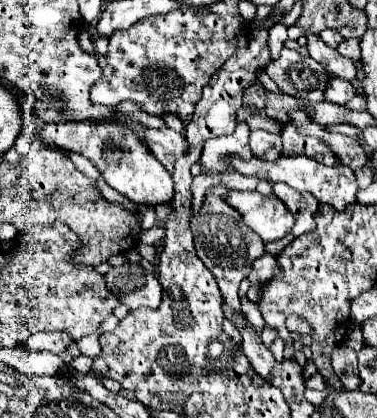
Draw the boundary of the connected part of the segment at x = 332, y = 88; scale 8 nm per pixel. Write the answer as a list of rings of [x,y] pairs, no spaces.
[[[334,76],[328,80],[324,96],[332,104],[346,104],[354,96],[354,86],[346,80],[336,80]]]

